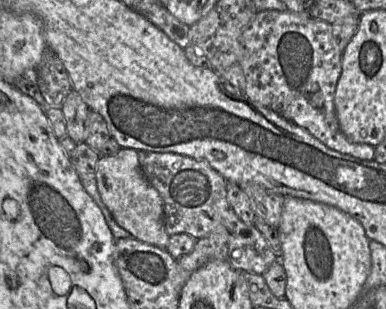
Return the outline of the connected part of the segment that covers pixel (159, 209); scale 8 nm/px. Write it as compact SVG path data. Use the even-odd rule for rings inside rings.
M120 148L114 155L100 156L95 178L103 203L120 227L139 241L162 249L167 248L170 236L164 225L163 201L144 176L138 160L138 151L133 148Z

